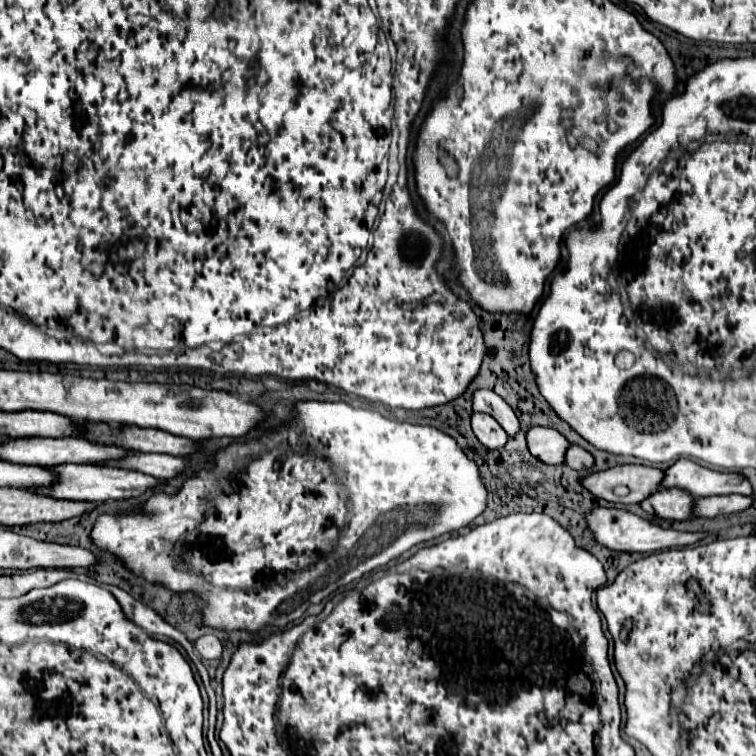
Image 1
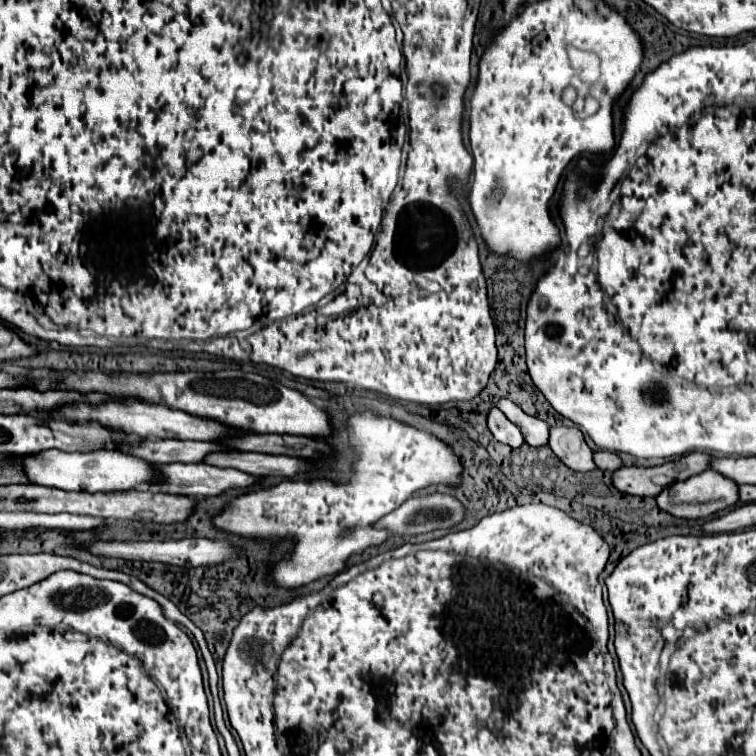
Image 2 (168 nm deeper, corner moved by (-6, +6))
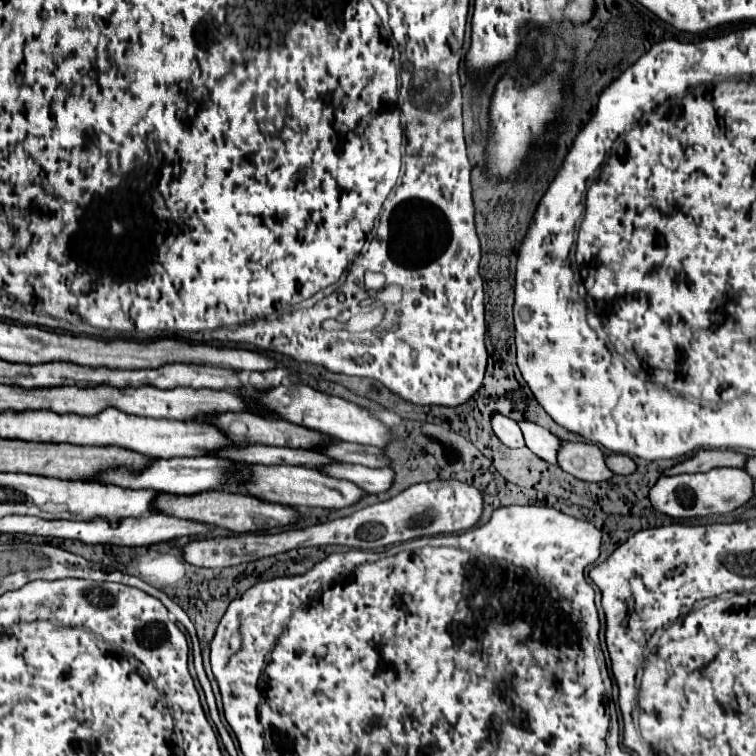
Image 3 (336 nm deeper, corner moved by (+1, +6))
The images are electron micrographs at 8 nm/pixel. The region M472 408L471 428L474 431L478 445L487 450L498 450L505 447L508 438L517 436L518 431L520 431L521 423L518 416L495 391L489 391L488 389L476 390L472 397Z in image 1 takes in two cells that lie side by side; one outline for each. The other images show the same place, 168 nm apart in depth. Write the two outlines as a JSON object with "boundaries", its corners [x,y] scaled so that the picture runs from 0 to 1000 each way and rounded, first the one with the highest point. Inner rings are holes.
{"boundaries":[[[[630,516],[624,525],[624,540],[626,545],[636,545],[653,552],[673,578],[684,577],[688,570],[689,560],[685,550],[655,517]]],[[[626,545],[623,561],[632,589],[644,595],[659,595],[668,591],[672,585],[672,574],[649,549]]]]}

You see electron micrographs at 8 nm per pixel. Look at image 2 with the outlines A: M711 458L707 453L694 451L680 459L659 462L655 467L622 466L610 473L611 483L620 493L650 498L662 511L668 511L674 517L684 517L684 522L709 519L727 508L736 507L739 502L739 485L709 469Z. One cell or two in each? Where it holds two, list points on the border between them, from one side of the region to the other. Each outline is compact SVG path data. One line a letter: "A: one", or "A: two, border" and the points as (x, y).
A: two, border (708, 469), (705, 468), (684, 480), (672, 482), (653, 500)

